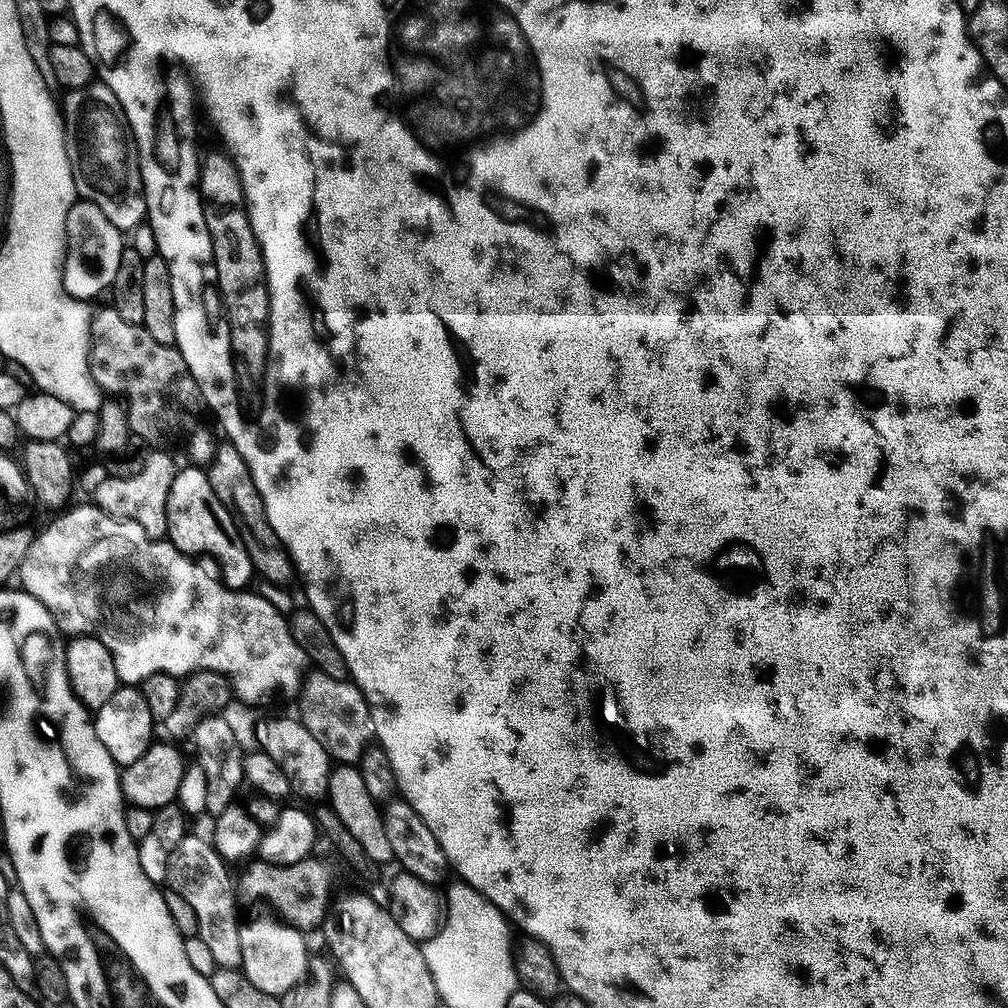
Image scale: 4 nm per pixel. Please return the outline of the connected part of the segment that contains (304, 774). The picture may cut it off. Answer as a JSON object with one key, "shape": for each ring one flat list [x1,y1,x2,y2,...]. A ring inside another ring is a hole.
{"shape":[[295,715,292,716,268,716,257,719,256,742,259,751,270,754,274,762,286,774,293,789,304,796,309,796,312,802,327,797,328,794,328,773,332,771,334,764,330,759,328,751,306,730,306,726],[320,796,320,797,319,797]]}

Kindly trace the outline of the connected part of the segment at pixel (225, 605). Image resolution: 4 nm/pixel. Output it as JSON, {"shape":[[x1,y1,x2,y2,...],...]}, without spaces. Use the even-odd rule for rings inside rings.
{"shape":[[87,503,62,513,57,520,50,521,41,532,33,535,30,550,20,563,19,587,42,602,48,584,44,578,44,564,62,564,64,550,68,552,68,548,84,542,84,536,116,534,122,532,122,528,132,528,132,652,120,652,120,642,118,646,106,646,114,658,121,685,140,686,144,680,159,672,177,678,187,678,193,672,222,672,232,681,233,693,245,704,261,706,274,699,276,691,292,697,300,692,306,679,306,657,290,634,286,616,266,597,255,596,252,590,227,588,202,565,195,564,200,562,180,552,167,539,150,537,138,522,119,520,97,508,95,503]]}

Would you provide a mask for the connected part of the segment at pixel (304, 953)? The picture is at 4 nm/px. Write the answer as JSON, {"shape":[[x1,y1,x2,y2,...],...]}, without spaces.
{"shape":[[260,916,249,924,240,924,238,967,258,990,270,996,282,997,308,974,310,949,308,950,308,944,304,941,305,933,301,929,293,928,283,919,272,916]]}

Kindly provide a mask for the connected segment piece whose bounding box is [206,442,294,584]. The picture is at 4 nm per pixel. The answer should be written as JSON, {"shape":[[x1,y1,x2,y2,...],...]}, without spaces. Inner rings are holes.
{"shape":[[220,442,216,445,216,452,213,453,210,463,207,465,208,481,218,494,218,498,224,501,232,513,238,534,246,546,246,554,250,554,255,575,264,580,269,580,272,584,288,584,294,580,294,569,292,560,285,552,283,544,274,534,270,522,264,513,264,503,262,502,258,490,252,481,250,470,238,454,238,450,227,442]]}

